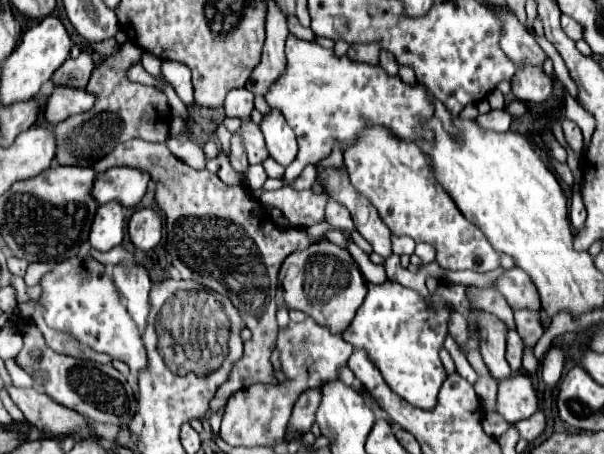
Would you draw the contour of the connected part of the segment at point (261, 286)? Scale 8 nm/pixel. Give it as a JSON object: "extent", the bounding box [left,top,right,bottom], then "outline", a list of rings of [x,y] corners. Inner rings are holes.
{"extent":[93,139,313,415],"outline":[[[131,139],[127,143],[117,145],[109,155],[105,155],[97,163],[93,163],[93,169],[95,171],[105,171],[105,169],[117,167],[117,165],[139,167],[139,169],[147,171],[157,181],[155,199],[157,199],[159,207],[165,211],[165,215],[167,215],[167,253],[171,257],[173,267],[177,267],[177,271],[181,273],[181,279],[197,281],[197,283],[205,285],[207,289],[229,297],[231,303],[235,305],[235,309],[239,311],[245,327],[251,331],[251,339],[245,341],[243,357],[233,365],[233,369],[231,369],[231,373],[227,377],[227,383],[223,383],[217,389],[217,395],[213,395],[215,399],[209,401],[209,411],[207,413],[209,415],[223,413],[223,407],[225,407],[227,399],[235,391],[243,389],[243,387],[249,387],[249,385],[259,383],[259,381],[277,383],[273,379],[273,367],[269,363],[271,351],[275,349],[275,331],[279,329],[279,325],[275,321],[277,273],[279,273],[279,267],[281,267],[281,263],[283,263],[283,259],[287,255],[305,249],[307,245],[313,243],[313,239],[309,239],[303,229],[283,229],[283,227],[275,225],[273,219],[269,217],[269,213],[265,211],[265,207],[261,205],[261,201],[253,199],[249,189],[229,187],[215,173],[211,173],[207,169],[197,171],[197,169],[189,167],[187,163],[177,159],[167,149],[165,143],[147,143],[143,139]]]}

